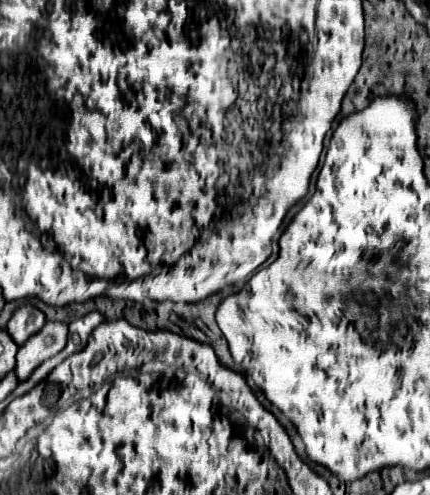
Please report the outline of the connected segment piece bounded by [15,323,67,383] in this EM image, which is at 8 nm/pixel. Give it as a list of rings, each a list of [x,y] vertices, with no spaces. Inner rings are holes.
[[[45,323],[25,345],[17,351],[17,381],[23,383],[29,375],[47,359],[57,355],[67,343],[67,325],[65,323]]]

